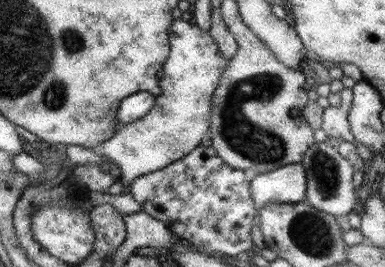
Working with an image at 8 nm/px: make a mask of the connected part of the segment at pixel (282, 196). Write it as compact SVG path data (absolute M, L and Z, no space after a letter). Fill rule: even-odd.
M300 163L257 174L250 184L256 214L268 202L296 204L306 197L306 176Z

